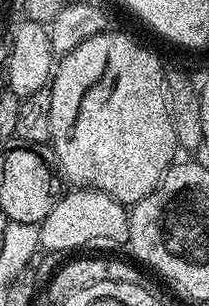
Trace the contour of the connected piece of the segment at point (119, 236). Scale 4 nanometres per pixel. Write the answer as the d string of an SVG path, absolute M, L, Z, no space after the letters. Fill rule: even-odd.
M70 189L52 205L52 213L44 217L38 231L42 251L74 253L77 247L86 247L89 243L126 245L130 242L130 212L123 204L99 191Z

